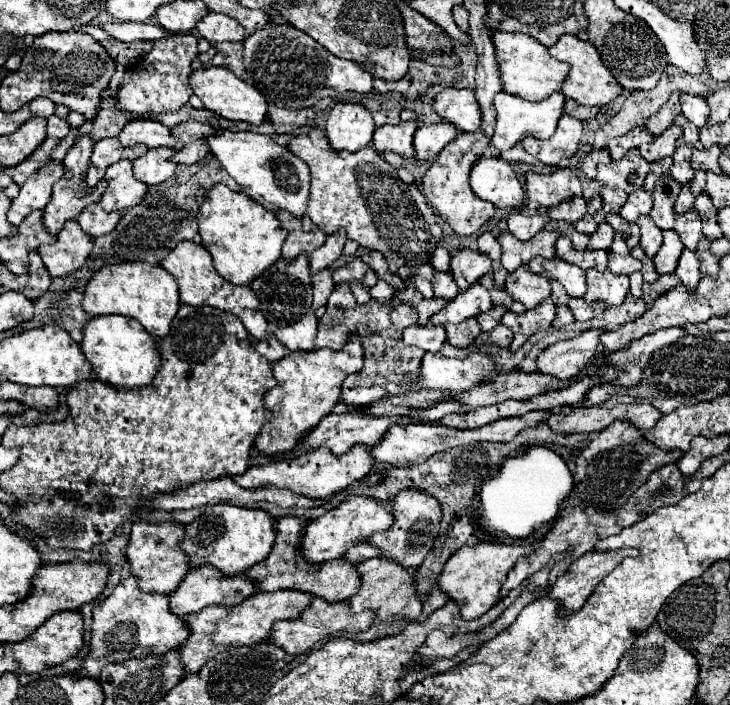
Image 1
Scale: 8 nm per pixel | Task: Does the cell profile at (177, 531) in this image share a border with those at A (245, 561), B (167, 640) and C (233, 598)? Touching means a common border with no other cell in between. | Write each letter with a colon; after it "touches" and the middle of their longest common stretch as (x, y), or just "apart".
A: touches (183, 550)
B: touches (147, 591)
C: touches (180, 582)

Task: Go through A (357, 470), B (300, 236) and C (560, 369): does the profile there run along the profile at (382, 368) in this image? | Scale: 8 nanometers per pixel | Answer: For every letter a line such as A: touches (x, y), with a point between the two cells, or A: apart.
A: apart
B: apart
C: apart

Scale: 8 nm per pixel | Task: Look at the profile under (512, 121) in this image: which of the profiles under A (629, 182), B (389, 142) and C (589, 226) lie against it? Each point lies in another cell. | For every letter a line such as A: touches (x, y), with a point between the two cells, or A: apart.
A: apart
B: apart
C: apart

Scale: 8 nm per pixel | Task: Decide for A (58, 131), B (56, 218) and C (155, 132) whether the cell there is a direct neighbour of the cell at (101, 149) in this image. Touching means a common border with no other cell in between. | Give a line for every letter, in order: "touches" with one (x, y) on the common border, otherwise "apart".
A: apart
B: touches (87, 170)
C: touches (132, 145)

